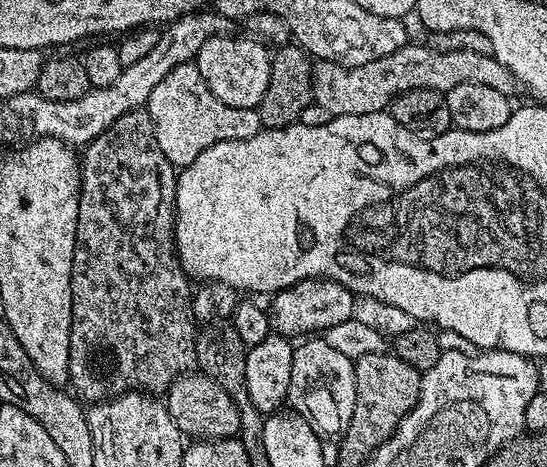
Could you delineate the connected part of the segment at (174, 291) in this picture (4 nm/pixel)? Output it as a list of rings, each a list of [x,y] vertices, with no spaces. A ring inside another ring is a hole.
[[[144,108],[118,116],[106,132],[83,147],[78,228],[72,261],[68,377],[71,389],[85,403],[106,402],[117,394],[137,388],[144,392],[167,391],[182,368],[195,363],[198,326],[190,305],[194,290],[192,286],[188,287],[190,278],[181,269],[174,241],[177,177],[177,167],[172,166],[162,148],[158,148],[154,120],[150,120]]]

